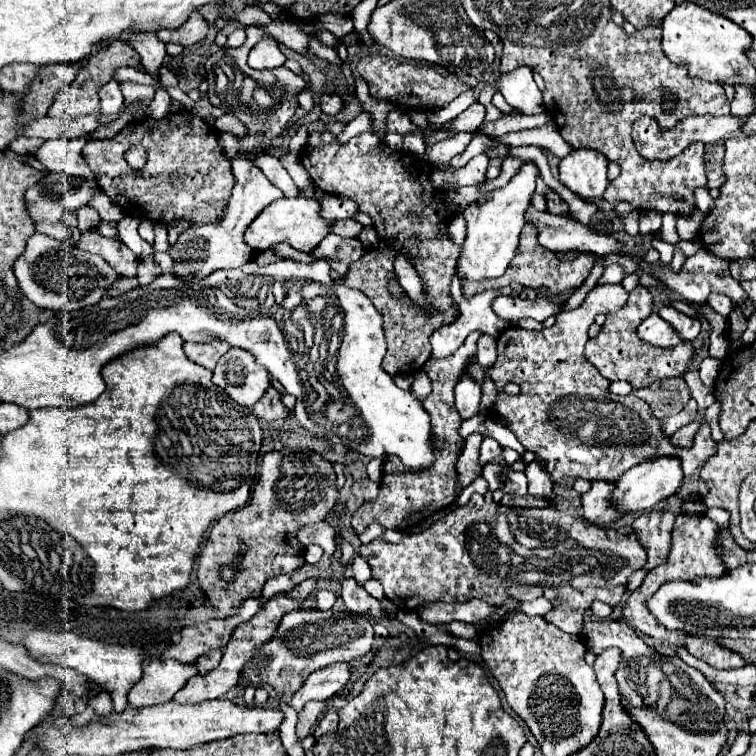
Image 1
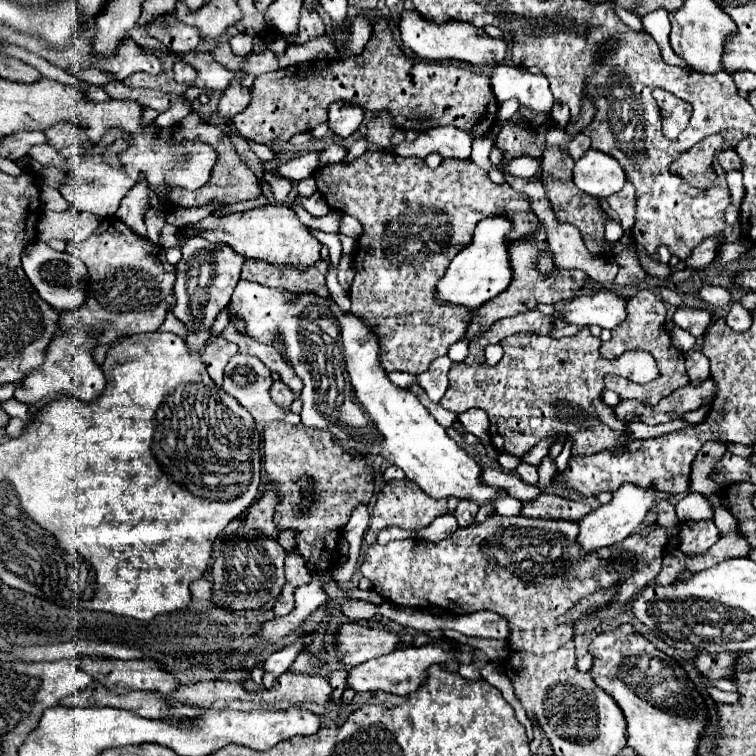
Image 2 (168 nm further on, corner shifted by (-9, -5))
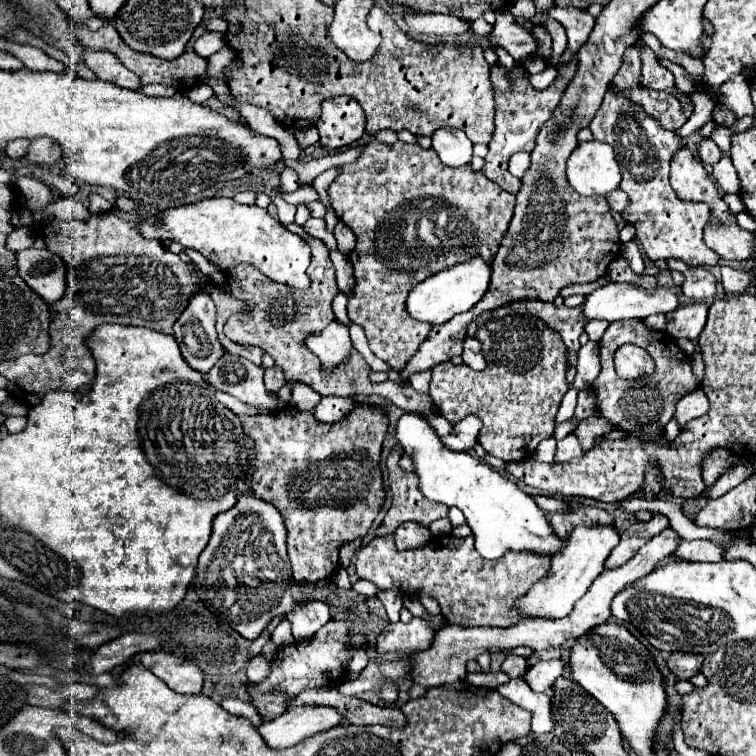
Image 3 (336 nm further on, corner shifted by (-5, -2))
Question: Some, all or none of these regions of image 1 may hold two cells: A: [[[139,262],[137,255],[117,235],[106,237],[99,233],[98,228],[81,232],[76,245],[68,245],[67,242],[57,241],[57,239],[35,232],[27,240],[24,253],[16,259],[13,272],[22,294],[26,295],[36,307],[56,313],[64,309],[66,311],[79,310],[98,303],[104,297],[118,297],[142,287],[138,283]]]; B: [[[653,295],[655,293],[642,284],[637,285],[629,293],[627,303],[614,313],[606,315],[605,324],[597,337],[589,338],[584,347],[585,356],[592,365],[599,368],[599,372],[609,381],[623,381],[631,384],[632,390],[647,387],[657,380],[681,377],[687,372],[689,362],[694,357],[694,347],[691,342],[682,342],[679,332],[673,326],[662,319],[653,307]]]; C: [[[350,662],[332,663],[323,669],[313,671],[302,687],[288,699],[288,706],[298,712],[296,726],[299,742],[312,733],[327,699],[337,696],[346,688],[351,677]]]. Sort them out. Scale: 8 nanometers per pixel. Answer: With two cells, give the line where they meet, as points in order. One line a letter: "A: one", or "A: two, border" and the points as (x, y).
A: two, border (74, 245), (80, 249), (98, 254), (115, 271), (117, 279), (105, 290), (105, 296)
B: two, border (655, 309), (638, 325), (637, 334), (643, 340), (657, 346), (669, 347), (682, 343)
C: two, border (323, 702), (317, 699), (311, 700), (298, 712)

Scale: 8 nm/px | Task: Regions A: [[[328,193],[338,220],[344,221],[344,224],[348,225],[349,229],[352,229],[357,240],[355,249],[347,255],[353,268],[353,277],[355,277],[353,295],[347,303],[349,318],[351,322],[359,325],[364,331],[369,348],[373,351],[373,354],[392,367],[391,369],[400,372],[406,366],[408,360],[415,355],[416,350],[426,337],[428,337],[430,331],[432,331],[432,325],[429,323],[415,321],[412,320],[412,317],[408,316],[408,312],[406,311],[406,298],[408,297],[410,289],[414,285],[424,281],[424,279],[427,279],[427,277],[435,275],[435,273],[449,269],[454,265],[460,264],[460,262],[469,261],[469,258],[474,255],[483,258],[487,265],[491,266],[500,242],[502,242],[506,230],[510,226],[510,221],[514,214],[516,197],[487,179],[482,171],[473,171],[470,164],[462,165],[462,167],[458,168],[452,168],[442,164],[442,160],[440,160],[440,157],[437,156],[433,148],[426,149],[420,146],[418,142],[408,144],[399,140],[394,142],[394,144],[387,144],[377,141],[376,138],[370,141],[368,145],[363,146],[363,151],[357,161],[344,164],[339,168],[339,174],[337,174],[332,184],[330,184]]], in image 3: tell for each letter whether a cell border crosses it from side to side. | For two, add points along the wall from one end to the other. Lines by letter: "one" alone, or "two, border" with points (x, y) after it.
A: one

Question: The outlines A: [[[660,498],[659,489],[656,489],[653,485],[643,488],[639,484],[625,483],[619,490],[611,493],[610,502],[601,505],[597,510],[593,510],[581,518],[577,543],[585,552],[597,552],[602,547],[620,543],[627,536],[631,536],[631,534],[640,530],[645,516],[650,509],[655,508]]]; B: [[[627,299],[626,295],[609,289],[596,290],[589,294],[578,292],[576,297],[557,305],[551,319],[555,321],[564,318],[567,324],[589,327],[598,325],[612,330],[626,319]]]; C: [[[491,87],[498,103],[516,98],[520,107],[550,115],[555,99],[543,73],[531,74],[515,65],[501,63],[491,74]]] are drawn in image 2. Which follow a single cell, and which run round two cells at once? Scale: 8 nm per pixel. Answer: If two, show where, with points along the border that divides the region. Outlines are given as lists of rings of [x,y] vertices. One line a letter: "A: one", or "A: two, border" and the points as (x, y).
A: one
B: one
C: one

